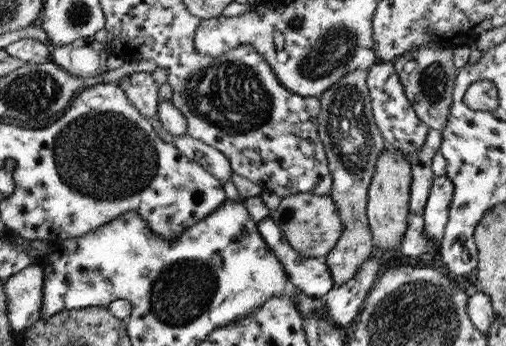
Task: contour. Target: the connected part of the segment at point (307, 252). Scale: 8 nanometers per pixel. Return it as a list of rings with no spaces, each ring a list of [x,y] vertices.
[[[299,193],[282,198],[270,216],[282,228],[288,243],[304,257],[325,260],[344,231],[337,205],[331,195]]]

